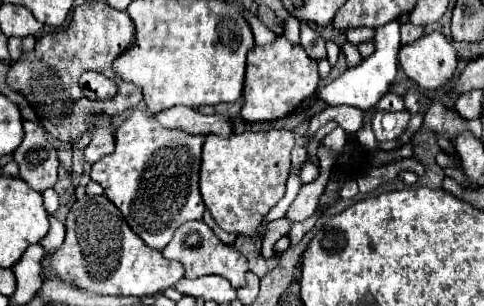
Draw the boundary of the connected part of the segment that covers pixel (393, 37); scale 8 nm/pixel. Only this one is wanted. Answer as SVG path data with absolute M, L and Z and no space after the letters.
M392 20L390 24L376 28L376 36L374 36L374 54L368 56L360 66L356 68L348 68L342 76L338 76L336 80L332 80L328 86L324 86L322 90L318 90L312 98L308 98L304 102L304 106L308 108L310 104L314 104L316 100L324 100L330 106L338 106L338 104L346 104L346 106L354 106L358 110L370 110L376 106L376 102L390 90L394 78L396 78L396 50L400 48L400 24L396 20Z

